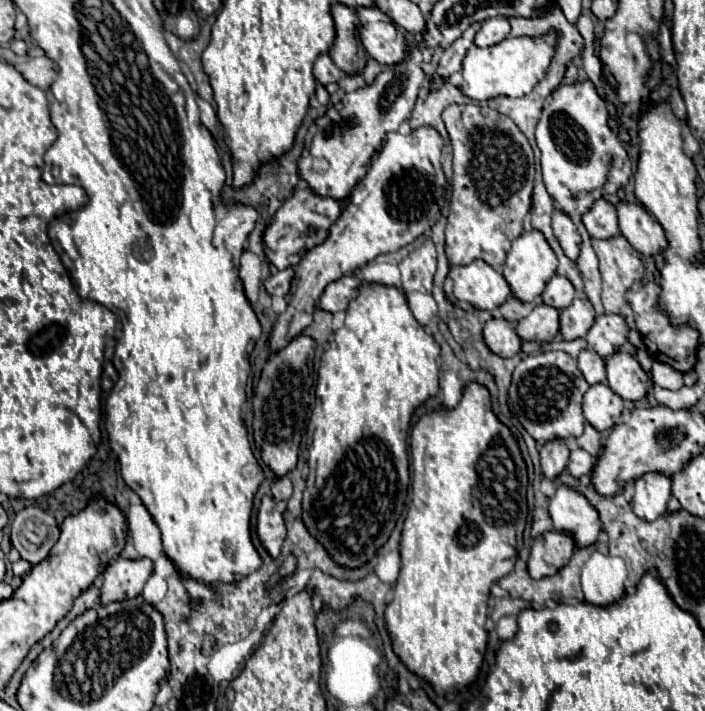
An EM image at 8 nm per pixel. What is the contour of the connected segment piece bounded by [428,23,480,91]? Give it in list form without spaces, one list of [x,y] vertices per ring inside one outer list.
[[[474,23],[472,27],[468,27],[468,29],[462,33],[462,37],[458,37],[448,49],[442,51],[442,55],[440,55],[436,67],[434,67],[434,73],[432,73],[432,77],[430,77],[428,91],[440,89],[440,85],[442,85],[444,81],[448,81],[448,79],[452,77],[452,73],[458,73],[458,71],[460,71],[460,63],[462,63],[466,51],[472,47],[474,35],[476,35],[478,27],[480,27],[480,23]]]

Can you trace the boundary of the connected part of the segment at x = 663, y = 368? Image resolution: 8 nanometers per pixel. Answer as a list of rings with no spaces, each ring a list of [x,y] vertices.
[[[654,361],[652,363],[652,379],[656,385],[660,385],[662,389],[670,389],[670,391],[678,391],[684,387],[682,381],[682,373],[676,371],[674,367],[668,367],[666,363]]]

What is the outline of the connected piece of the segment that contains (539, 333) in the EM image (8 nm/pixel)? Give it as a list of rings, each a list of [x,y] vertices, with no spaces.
[[[540,303],[532,309],[532,313],[526,319],[520,319],[516,325],[518,335],[524,341],[552,341],[554,335],[560,331],[560,319],[558,309],[546,303]]]

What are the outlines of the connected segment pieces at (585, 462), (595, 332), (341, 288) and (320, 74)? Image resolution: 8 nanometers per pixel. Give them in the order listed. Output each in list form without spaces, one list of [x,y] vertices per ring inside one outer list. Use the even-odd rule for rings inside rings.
[[[574,449],[570,453],[570,463],[568,463],[568,471],[574,475],[574,477],[582,477],[586,473],[590,473],[594,467],[594,457],[584,451],[584,449]]]
[[[604,313],[596,319],[596,323],[590,327],[586,341],[590,349],[594,349],[598,355],[608,357],[612,355],[620,345],[626,343],[630,333],[630,327],[624,317],[614,313]]]
[[[344,275],[336,283],[330,283],[318,301],[318,309],[328,311],[328,313],[346,311],[348,303],[356,297],[358,285],[360,285],[360,281],[354,275]]]
[[[326,53],[318,55],[318,59],[314,61],[314,67],[312,67],[312,73],[314,73],[316,81],[320,81],[322,85],[328,85],[328,83],[334,83],[340,79],[340,69],[332,63],[332,59]]]

